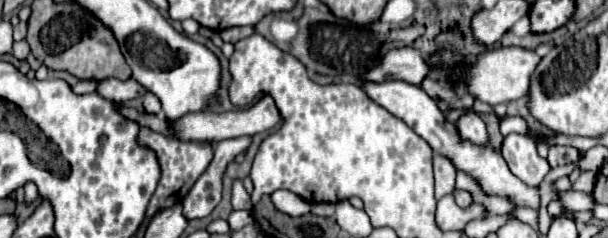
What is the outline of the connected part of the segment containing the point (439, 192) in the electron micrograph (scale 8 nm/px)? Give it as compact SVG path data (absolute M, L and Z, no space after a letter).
M440 154L432 156L434 164L434 186L436 186L436 198L442 198L450 192L454 192L454 180L456 180L456 168L450 160L446 160Z

